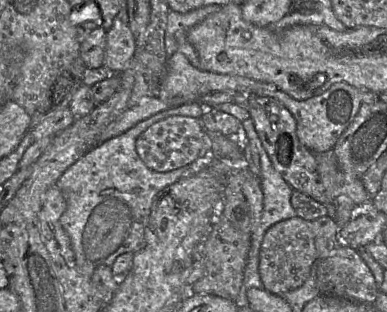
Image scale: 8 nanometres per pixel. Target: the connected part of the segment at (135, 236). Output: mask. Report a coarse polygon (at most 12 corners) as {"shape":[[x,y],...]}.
{"shape":[[194,101],[95,145],[56,184],[91,278],[139,251],[155,196],[198,167],[154,171],[137,138]]}

